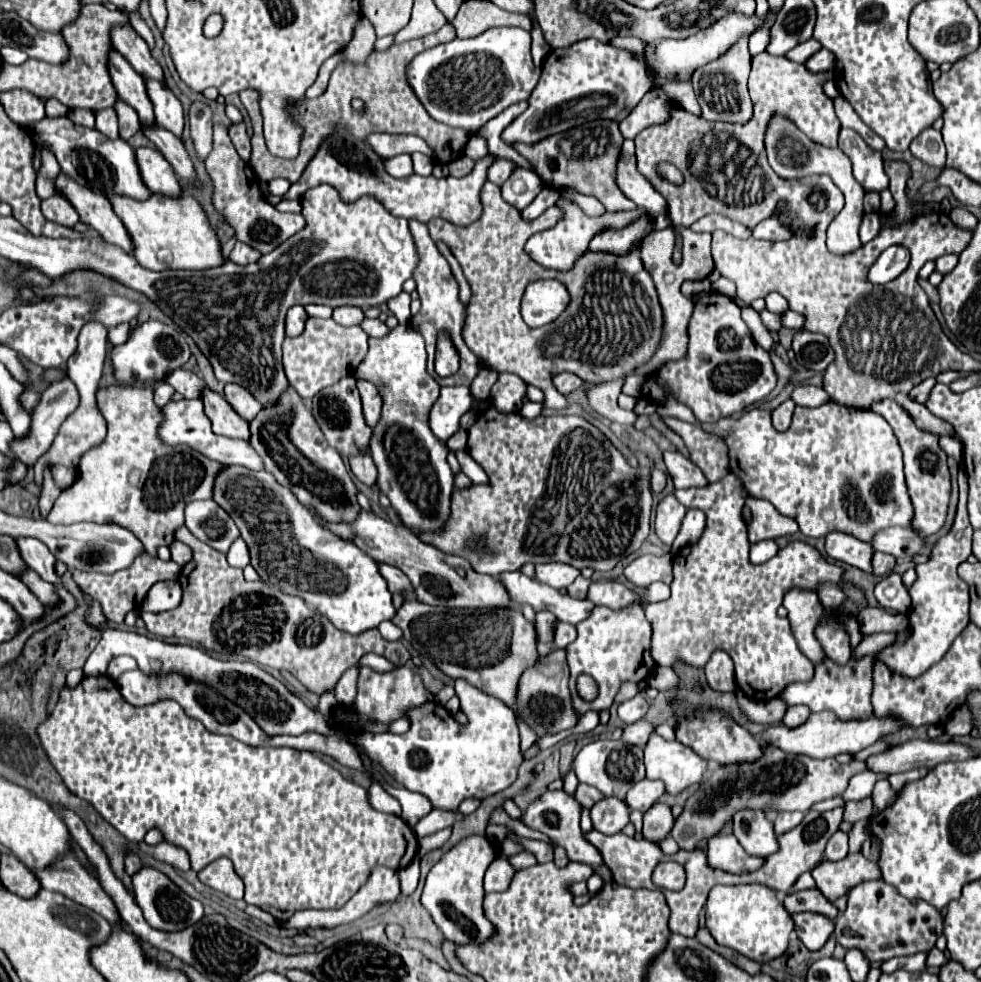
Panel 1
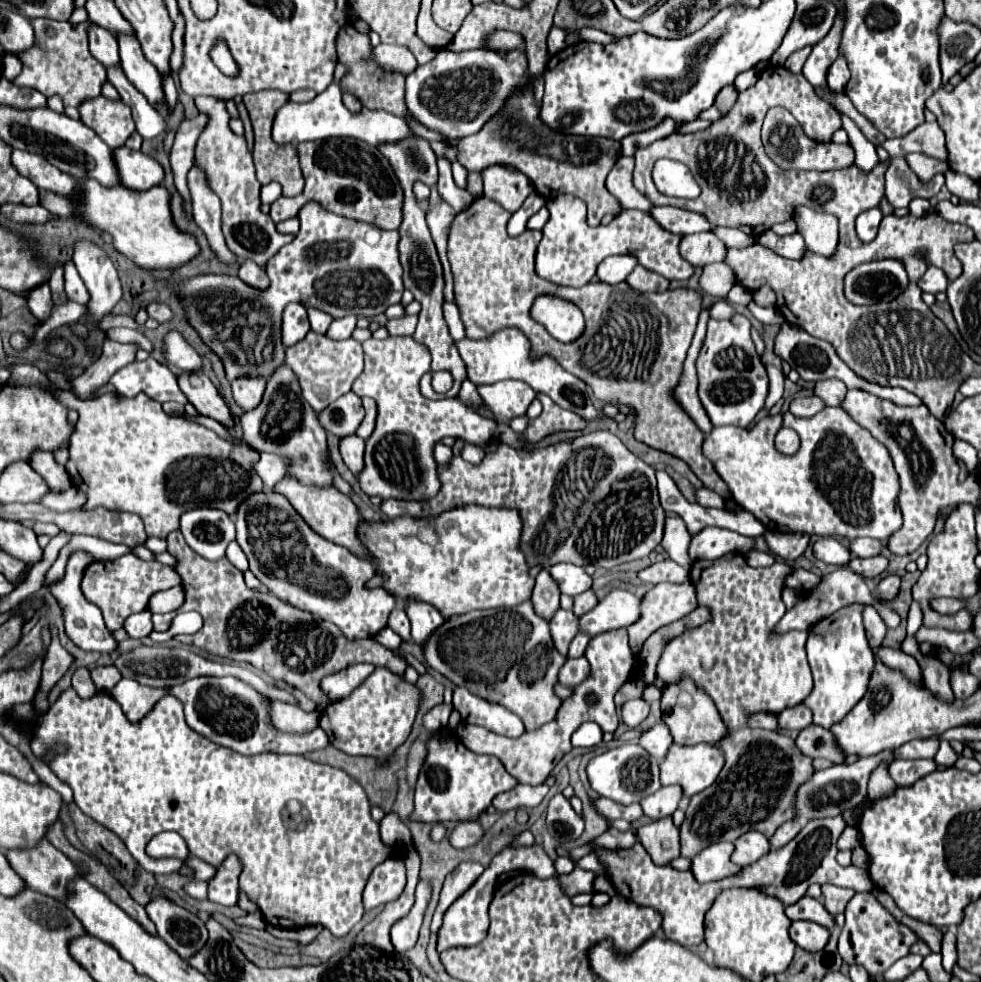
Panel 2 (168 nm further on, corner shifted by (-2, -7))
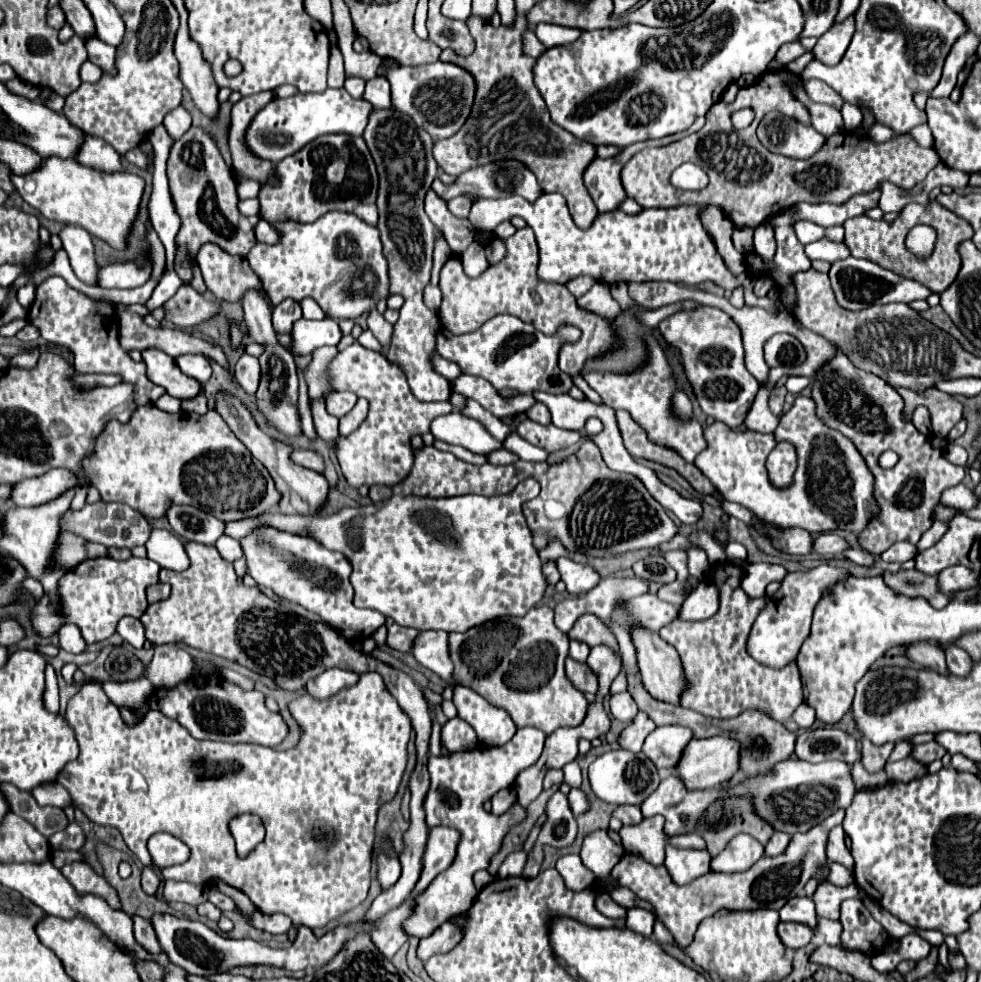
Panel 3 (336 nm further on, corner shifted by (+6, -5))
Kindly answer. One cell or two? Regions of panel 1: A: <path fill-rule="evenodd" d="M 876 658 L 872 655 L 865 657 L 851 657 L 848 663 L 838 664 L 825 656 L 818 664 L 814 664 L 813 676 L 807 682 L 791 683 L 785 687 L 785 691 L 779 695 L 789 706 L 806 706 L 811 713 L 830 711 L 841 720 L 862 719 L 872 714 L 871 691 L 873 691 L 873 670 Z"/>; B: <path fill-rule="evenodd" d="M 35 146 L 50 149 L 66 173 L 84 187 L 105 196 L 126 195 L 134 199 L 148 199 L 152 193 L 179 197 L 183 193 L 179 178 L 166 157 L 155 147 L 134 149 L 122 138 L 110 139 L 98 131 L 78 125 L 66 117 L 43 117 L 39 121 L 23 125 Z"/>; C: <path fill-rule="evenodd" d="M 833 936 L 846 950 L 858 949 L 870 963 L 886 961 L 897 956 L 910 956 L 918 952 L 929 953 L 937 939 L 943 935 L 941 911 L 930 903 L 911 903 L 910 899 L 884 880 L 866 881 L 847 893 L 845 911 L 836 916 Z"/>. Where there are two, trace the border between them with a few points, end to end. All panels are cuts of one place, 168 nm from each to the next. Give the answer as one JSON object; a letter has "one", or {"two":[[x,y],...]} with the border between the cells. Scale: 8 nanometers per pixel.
{"A":"one","B":{"two":[[134,149],[138,174],[143,184],[152,192]]},"C":"one"}

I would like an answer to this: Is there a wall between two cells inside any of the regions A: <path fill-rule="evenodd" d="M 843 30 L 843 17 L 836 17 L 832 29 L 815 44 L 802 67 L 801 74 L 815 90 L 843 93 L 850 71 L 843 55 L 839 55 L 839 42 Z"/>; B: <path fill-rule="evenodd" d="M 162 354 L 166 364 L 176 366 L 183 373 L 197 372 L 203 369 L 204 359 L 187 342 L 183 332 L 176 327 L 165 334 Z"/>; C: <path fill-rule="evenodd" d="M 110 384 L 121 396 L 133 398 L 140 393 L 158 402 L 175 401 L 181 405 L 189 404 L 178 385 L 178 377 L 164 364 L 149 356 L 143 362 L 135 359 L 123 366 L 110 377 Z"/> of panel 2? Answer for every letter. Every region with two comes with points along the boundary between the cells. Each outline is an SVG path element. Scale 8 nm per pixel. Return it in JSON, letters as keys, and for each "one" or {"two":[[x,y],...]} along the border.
{"A":{"two":[[839,55],[827,69],[826,84],[830,91]]},"B":"one","C":"one"}

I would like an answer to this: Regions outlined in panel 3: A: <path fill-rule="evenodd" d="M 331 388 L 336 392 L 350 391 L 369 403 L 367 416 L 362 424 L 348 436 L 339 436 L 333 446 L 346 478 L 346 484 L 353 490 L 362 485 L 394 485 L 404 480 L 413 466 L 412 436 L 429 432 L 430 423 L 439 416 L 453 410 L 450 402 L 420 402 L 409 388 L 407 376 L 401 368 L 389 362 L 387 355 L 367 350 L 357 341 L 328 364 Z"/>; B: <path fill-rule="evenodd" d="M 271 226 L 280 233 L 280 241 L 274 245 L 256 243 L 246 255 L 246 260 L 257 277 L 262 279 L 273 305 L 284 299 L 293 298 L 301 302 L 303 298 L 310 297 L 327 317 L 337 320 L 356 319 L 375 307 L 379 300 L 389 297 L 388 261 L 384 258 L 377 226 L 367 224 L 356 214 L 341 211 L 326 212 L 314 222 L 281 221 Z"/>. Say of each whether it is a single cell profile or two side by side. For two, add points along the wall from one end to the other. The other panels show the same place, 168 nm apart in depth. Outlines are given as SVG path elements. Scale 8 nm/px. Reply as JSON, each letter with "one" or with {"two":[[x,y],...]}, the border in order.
{"A":"one","B":"one"}

